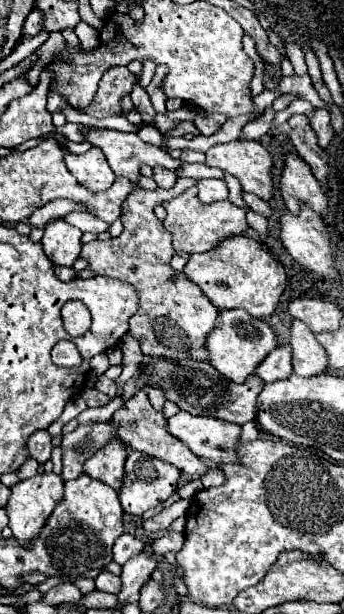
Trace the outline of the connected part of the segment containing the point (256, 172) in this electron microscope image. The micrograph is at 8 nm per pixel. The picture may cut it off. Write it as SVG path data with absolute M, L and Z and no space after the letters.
M235 139L231 143L213 145L207 151L205 165L219 167L239 179L243 191L255 193L263 201L269 201L273 195L271 167L273 159L269 151L251 139Z

